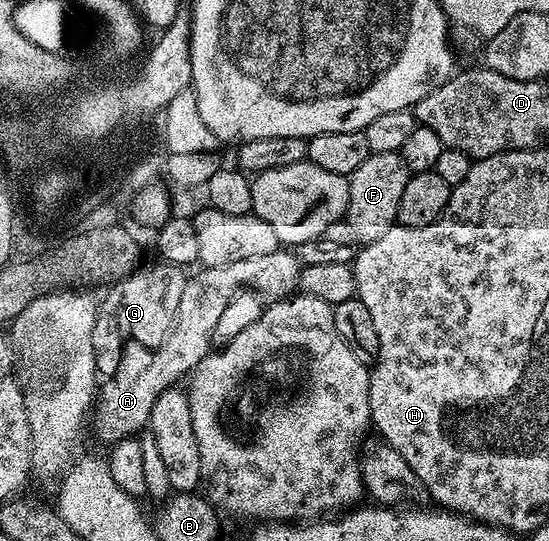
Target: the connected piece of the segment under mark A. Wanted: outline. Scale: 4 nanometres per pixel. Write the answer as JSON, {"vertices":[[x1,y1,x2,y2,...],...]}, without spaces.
{"vertices":[[281,249,274,253,265,253,262,257,246,257,246,261,234,261,217,267,204,267,197,275,189,274,184,280,182,298,178,304,178,313,174,317,174,325,170,333,162,341,160,347,144,347,140,343,131,341,124,344,122,357,118,361,118,369,103,380,94,404,94,423,96,419,96,435,105,445,111,445,121,439,127,439,143,432,148,426,150,409,154,409,154,401,166,388,177,386,189,373,195,371,213,350,212,334,216,326,224,319,228,311,228,302,235,297,236,291,243,287,264,287,269,283,277,300,289,298,297,290,300,282,300,268,302,264,291,250]]}

